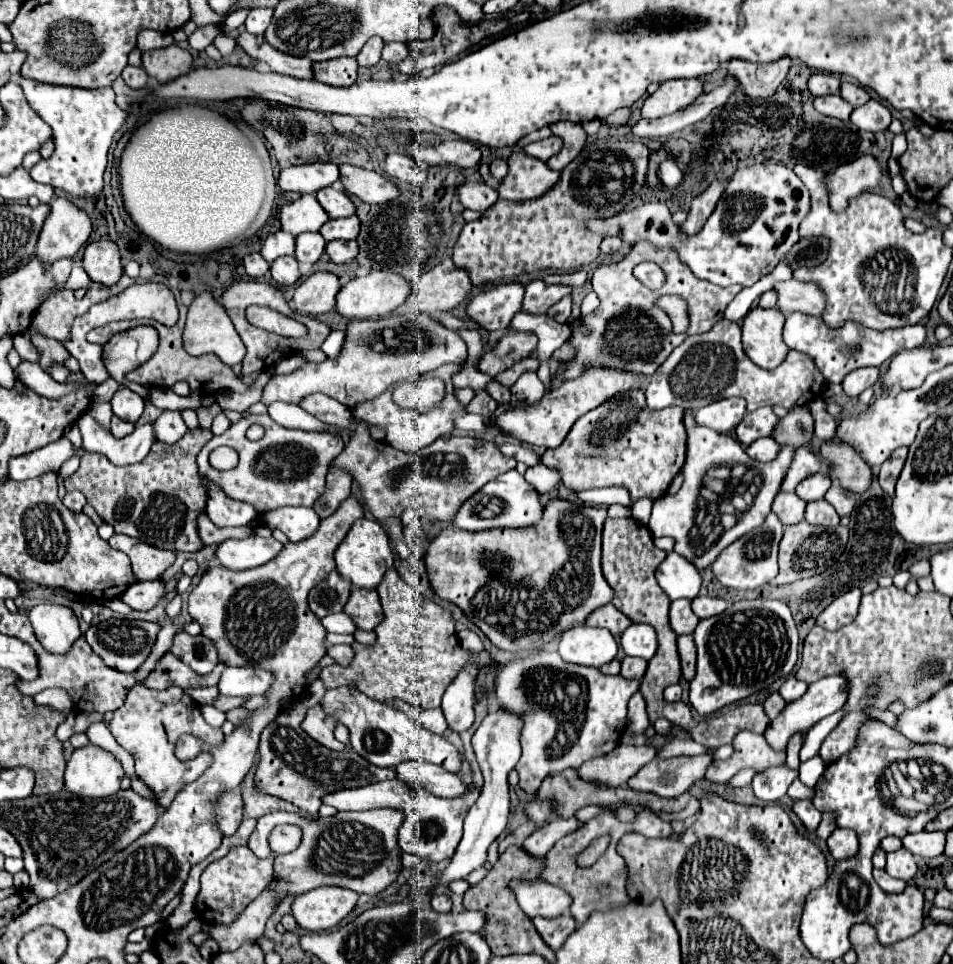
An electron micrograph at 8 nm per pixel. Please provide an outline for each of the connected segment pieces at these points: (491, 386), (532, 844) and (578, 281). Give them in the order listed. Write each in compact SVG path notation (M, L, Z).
M492 380L492 382L486 384L486 392L488 392L498 404L506 404L506 402L510 402L510 390L504 388L502 384L498 384L496 380Z
M572 816L572 818L558 818L558 820L554 820L554 822L548 822L548 824L542 826L542 828L536 828L534 834L524 840L522 848L524 848L526 852L530 852L532 856L546 856L548 850L550 850L562 836L566 836L566 834L578 830L578 828L582 828L582 822L580 822L576 816Z
M576 270L576 272L568 272L568 274L546 274L544 280L550 284L568 284L568 286L578 288L586 282L586 270Z

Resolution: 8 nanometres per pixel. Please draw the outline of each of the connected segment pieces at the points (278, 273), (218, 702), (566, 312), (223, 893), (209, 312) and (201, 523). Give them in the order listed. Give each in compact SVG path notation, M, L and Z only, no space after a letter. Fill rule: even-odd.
M282 256L274 264L270 264L270 274L276 284L280 286L292 286L300 278L298 262L294 256Z
M218 696L218 698L212 702L212 706L218 708L218 710L222 710L222 712L228 712L228 710L238 708L238 706L242 706L242 704L244 704L244 700L240 700L240 698L226 698L226 696Z
M566 296L560 302L556 302L554 306L550 306L550 310L546 314L550 318L554 318L556 322L568 322L570 320L570 310L572 310L572 296Z
M238 846L230 850L222 860L212 862L200 876L198 894L198 918L208 924L230 924L242 910L272 882L272 858L254 858L248 846Z
M210 292L198 294L188 308L188 318L186 318L186 328L184 328L184 350L192 356L216 354L228 366L240 364L244 360L246 348L242 346L242 340L238 338L238 332L234 330L234 324L230 322L226 310L214 300Z
M202 514L198 518L198 532L200 532L200 538L204 540L204 544L220 544L220 542L224 542L228 538L246 538L246 536L256 532L254 530L256 526L258 524L252 522L252 524L238 526L238 528L218 528L218 526L212 524L212 520L206 514Z

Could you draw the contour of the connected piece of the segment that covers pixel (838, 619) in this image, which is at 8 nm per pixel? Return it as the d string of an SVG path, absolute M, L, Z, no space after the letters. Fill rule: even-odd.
M854 588L854 590L848 590L846 594L838 596L818 618L816 618L816 624L822 626L822 628L828 628L828 630L838 630L846 624L850 624L858 612L858 606L860 606L860 598L862 598L862 590L860 588Z

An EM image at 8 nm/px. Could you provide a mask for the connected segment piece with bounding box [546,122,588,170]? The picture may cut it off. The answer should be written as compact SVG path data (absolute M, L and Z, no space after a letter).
M558 122L550 128L552 128L554 136L560 136L564 140L564 148L554 158L550 158L546 164L552 170L562 170L566 164L570 164L582 152L588 134L584 132L582 124L574 124L574 122Z

